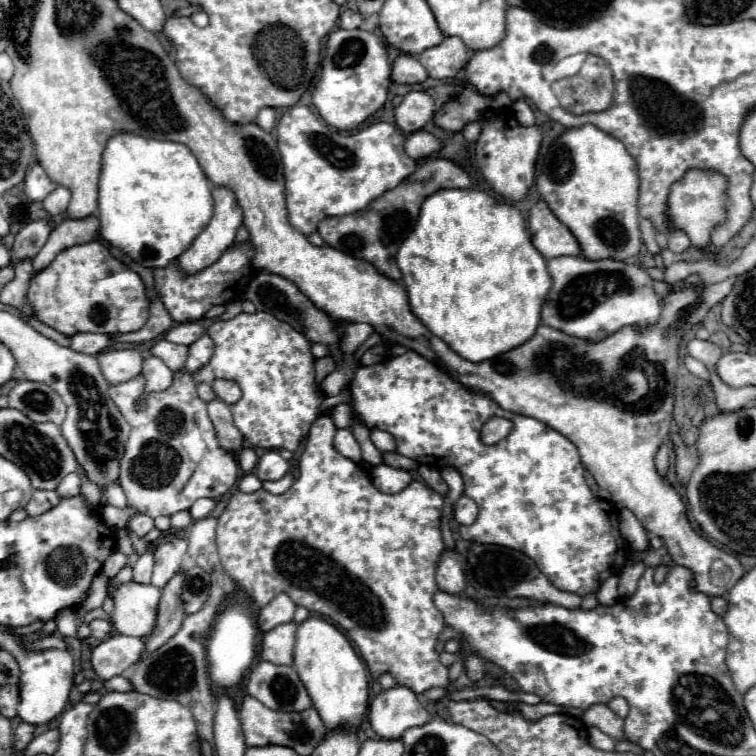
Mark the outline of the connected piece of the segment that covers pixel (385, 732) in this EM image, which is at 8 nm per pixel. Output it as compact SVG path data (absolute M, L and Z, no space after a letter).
M394 686L382 690L368 710L372 730L386 740L398 740L408 728L422 726L430 720L430 714L420 704L418 696L406 686Z

